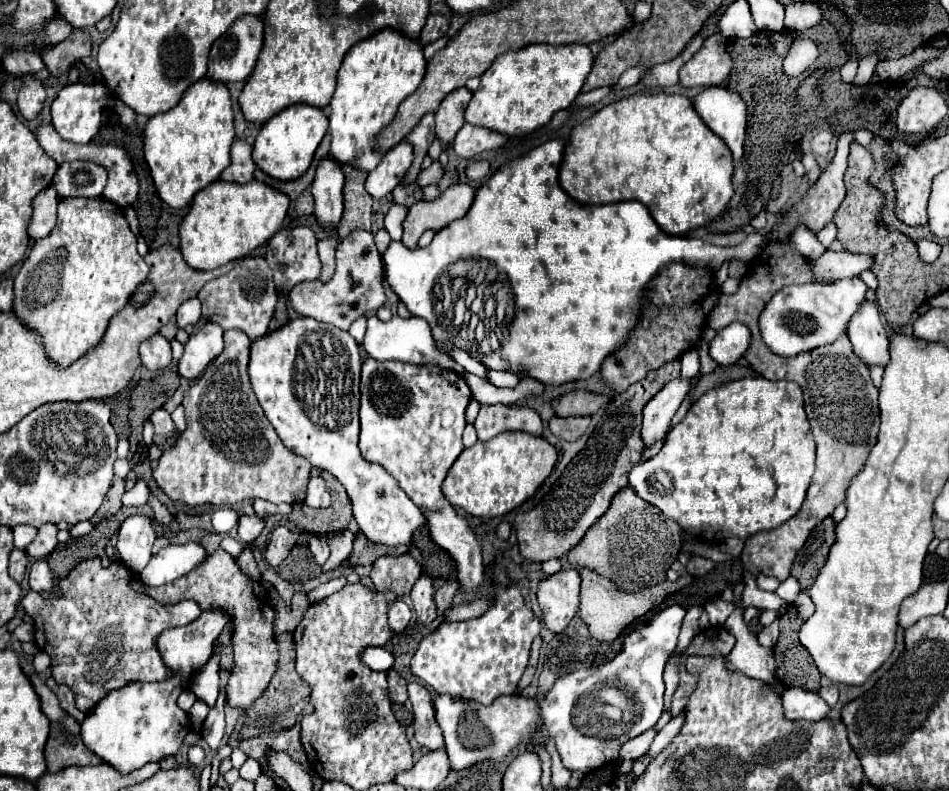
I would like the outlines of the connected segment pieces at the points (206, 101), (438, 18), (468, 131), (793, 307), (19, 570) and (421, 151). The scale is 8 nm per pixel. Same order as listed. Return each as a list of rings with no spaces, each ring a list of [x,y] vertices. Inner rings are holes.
[[[198,80],[184,92],[178,106],[170,112],[158,114],[148,120],[144,130],[144,158],[148,162],[152,180],[160,198],[172,208],[184,208],[192,202],[194,194],[220,178],[220,172],[230,164],[230,146],[234,142],[234,120],[232,102],[226,84],[210,84],[208,80]]]
[[[432,14],[432,16],[428,16],[428,20],[426,20],[426,24],[424,24],[422,32],[420,32],[420,42],[422,42],[422,46],[426,46],[426,44],[442,38],[446,32],[448,32],[446,16]]]
[[[464,124],[460,128],[460,132],[456,134],[456,140],[454,140],[454,152],[460,156],[460,158],[474,158],[486,150],[494,150],[494,148],[500,148],[508,138],[498,134],[498,132],[492,132],[492,130],[486,130],[486,128],[480,128],[480,126],[474,126],[474,124]]]
[[[844,278],[834,284],[802,284],[786,286],[766,304],[760,314],[760,332],[764,342],[774,354],[796,356],[800,352],[818,348],[822,344],[834,342],[842,332],[850,316],[858,310],[858,304],[866,300],[866,284],[860,278]]]
[[[14,548],[12,554],[10,554],[10,564],[8,564],[10,576],[12,576],[14,580],[20,580],[20,582],[22,582],[24,574],[26,574],[26,566],[28,566],[28,556],[26,556],[26,552]]]
[[[426,114],[416,126],[414,126],[414,132],[410,132],[406,136],[406,142],[410,142],[414,146],[414,164],[410,166],[410,172],[404,180],[406,182],[414,182],[418,172],[420,172],[420,164],[424,160],[424,156],[428,154],[428,148],[430,144],[434,142],[436,134],[434,134],[434,114]]]

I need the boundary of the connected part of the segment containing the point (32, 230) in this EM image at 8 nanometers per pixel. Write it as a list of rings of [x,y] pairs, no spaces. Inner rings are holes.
[[[52,186],[36,194],[34,216],[28,226],[28,234],[32,240],[38,240],[38,238],[46,236],[48,232],[52,232],[52,228],[56,226],[56,220],[58,220],[56,206],[58,206],[58,194]]]

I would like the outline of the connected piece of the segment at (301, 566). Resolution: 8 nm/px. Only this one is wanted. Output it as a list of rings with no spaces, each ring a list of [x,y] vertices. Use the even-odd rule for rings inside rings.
[[[296,546],[290,556],[276,568],[276,572],[290,584],[302,584],[322,574],[316,560],[310,556],[308,546]]]

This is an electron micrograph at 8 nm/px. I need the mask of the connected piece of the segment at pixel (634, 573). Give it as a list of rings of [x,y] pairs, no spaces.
[[[628,486],[614,496],[606,516],[586,532],[586,536],[568,552],[572,566],[590,568],[610,578],[620,590],[636,592],[654,586],[666,578],[666,570],[678,558],[682,546],[682,528],[666,518],[658,508],[644,502]]]

